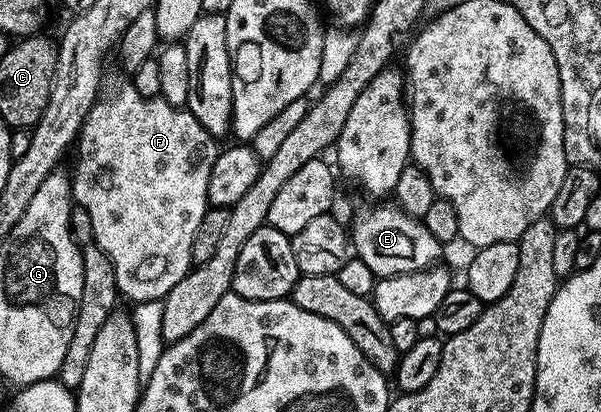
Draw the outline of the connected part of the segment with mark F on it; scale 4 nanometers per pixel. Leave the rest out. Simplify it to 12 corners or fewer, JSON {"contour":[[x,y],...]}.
{"contour":[[125,85],[73,200],[130,302],[194,268],[218,142]]}

